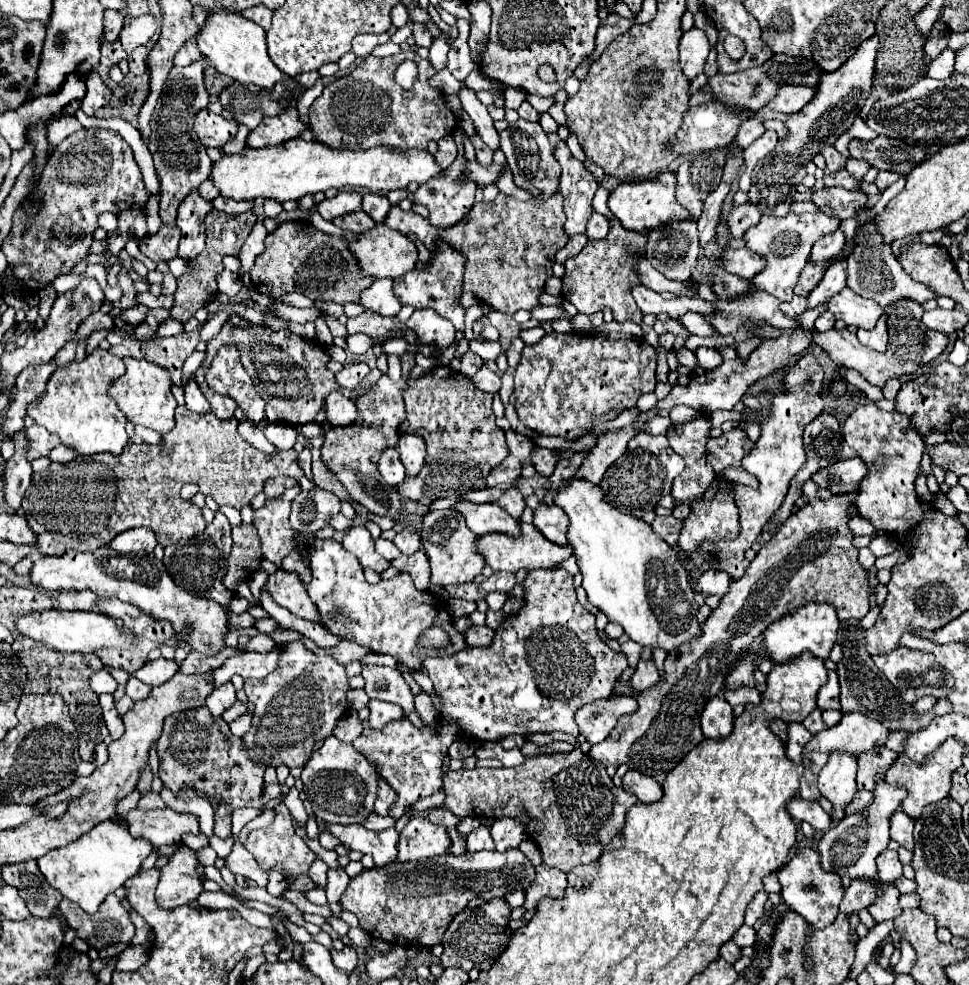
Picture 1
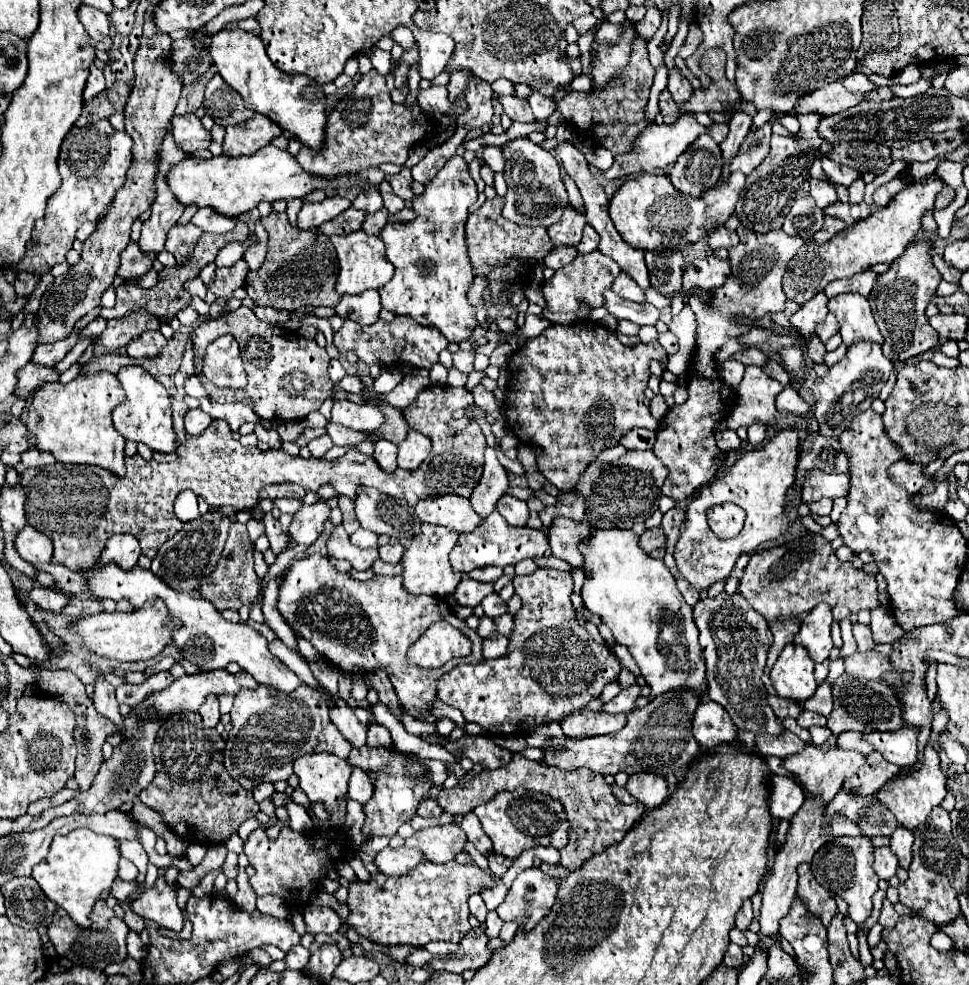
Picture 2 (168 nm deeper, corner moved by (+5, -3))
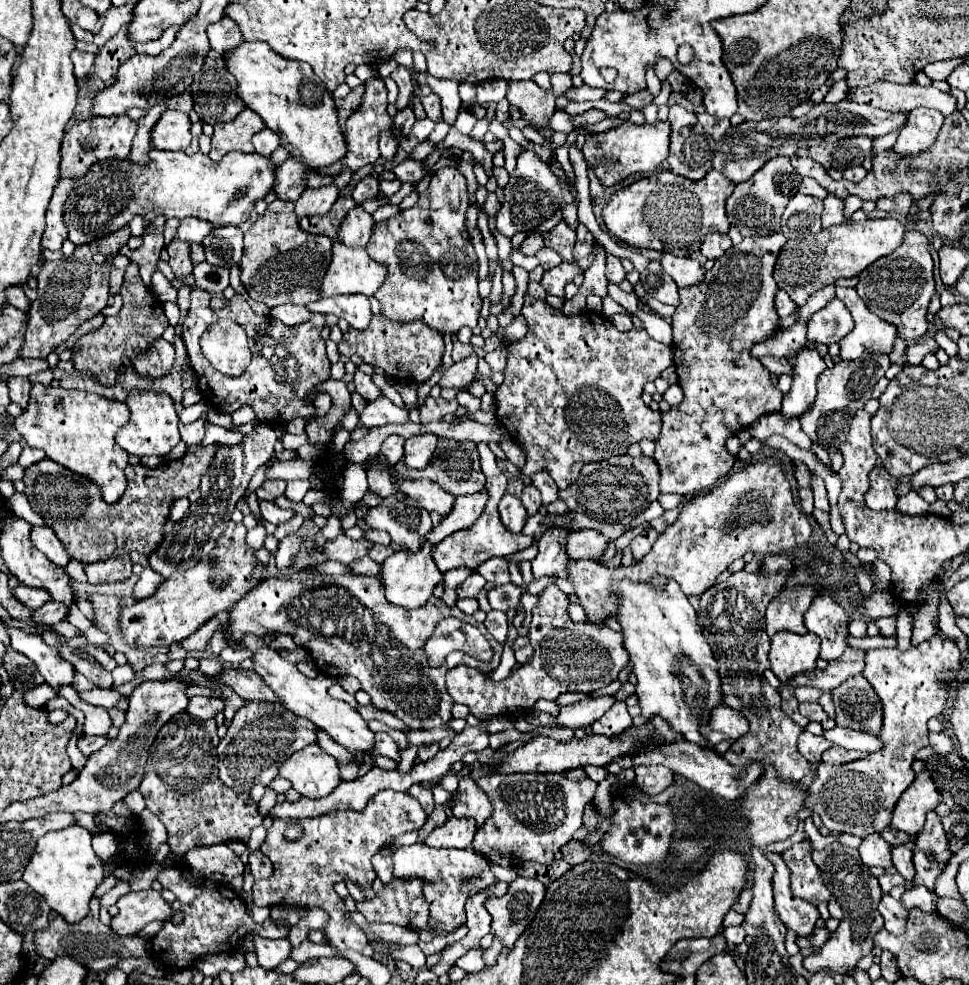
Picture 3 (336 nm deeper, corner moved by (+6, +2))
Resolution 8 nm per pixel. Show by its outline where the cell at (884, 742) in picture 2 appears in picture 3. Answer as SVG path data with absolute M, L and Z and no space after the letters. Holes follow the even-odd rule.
M833 728L833 730L825 730L823 732L825 738L829 738L833 744L849 748L849 750L861 750L865 754L871 752L879 752L883 748L883 742L879 736L861 732L861 730L851 730L851 728Z

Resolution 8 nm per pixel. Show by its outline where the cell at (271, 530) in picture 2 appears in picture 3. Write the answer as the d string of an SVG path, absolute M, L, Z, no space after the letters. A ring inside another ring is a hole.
M259 500L259 504L261 504L261 514L263 514L263 518L267 522L276 525L288 521L295 514L293 510L283 510L283 508L277 508L273 502L263 502L263 500Z

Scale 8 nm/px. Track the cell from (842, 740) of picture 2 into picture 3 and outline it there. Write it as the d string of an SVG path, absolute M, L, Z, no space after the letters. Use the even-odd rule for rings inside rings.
M801 732L801 736L799 736L799 752L801 752L801 756L805 756L809 762L813 762L813 760L819 760L821 758L821 754L827 750L827 748L831 748L833 746L833 742L829 742L827 738L821 738L821 736L813 736L811 732Z

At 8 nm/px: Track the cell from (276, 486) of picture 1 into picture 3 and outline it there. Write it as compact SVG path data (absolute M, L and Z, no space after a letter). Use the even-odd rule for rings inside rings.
M265 482L263 486L257 488L255 494L259 500L275 500L285 494L285 488L287 488L287 482Z

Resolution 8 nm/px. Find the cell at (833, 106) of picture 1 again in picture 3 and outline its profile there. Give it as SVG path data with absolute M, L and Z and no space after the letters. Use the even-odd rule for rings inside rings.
M777 156L769 160L761 170L757 170L749 180L735 186L733 194L727 200L727 216L733 226L741 230L743 236L767 236L779 232L781 214L787 202L797 194L803 176L791 168L791 158Z

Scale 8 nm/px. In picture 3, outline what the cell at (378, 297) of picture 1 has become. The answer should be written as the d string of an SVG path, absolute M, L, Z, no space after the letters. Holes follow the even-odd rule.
M341 294L335 298L321 298L317 302L307 304L311 312L335 314L337 318L345 318L353 328L367 328L371 320L369 298L363 294Z

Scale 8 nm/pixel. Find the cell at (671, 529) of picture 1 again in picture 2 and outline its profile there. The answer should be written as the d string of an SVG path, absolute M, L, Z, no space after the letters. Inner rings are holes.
M646 529L642 535L640 535L640 547L646 551L646 553L650 553L650 551L654 551L654 549L660 549L660 547L664 547L666 545L666 537L664 537L664 533L662 533L662 529Z

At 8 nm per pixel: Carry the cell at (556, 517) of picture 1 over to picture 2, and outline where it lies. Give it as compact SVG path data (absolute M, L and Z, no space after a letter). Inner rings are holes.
M558 517L550 531L548 531L548 541L552 555L570 563L572 567L582 567L584 559L580 555L580 539L588 539L588 525L576 523L566 517Z

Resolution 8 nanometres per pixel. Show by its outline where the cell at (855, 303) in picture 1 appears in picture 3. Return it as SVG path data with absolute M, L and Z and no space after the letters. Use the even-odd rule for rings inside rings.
M837 288L837 298L847 306L853 316L853 330L839 342L841 358L855 360L863 352L889 354L895 342L895 328L875 316L859 298L855 288Z

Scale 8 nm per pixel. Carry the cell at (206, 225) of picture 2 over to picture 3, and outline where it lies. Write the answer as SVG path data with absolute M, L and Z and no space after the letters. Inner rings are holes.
M189 216L189 218L181 220L181 226L179 226L175 238L183 240L183 242L197 242L197 244L201 244L203 238L213 232L213 228L215 226L211 222L205 222L205 220Z

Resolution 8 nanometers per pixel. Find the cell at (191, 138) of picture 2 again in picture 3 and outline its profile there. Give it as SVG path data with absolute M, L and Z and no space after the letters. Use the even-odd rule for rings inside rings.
M165 110L155 124L153 132L153 148L159 150L185 150L191 140L191 120L185 112L175 112L175 110Z

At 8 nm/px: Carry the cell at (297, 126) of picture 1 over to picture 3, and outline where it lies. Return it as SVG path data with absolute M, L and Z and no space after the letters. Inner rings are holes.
M245 108L235 120L215 124L215 134L211 138L211 160L221 160L227 152L253 152L253 136L265 128L265 122L249 108Z

